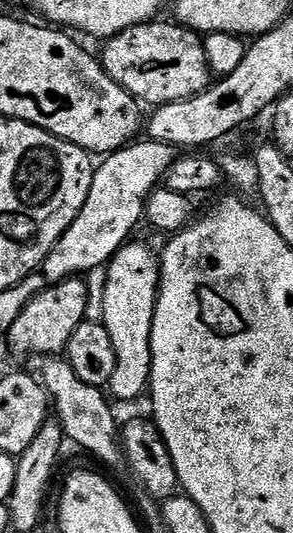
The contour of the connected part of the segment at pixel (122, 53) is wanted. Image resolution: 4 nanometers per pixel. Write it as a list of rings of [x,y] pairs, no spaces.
[[[162,21],[144,22],[105,39],[103,46],[106,47],[100,53],[106,75],[125,88],[133,98],[137,98],[139,103],[151,102],[154,108],[203,94],[212,82],[202,38],[181,24]]]

